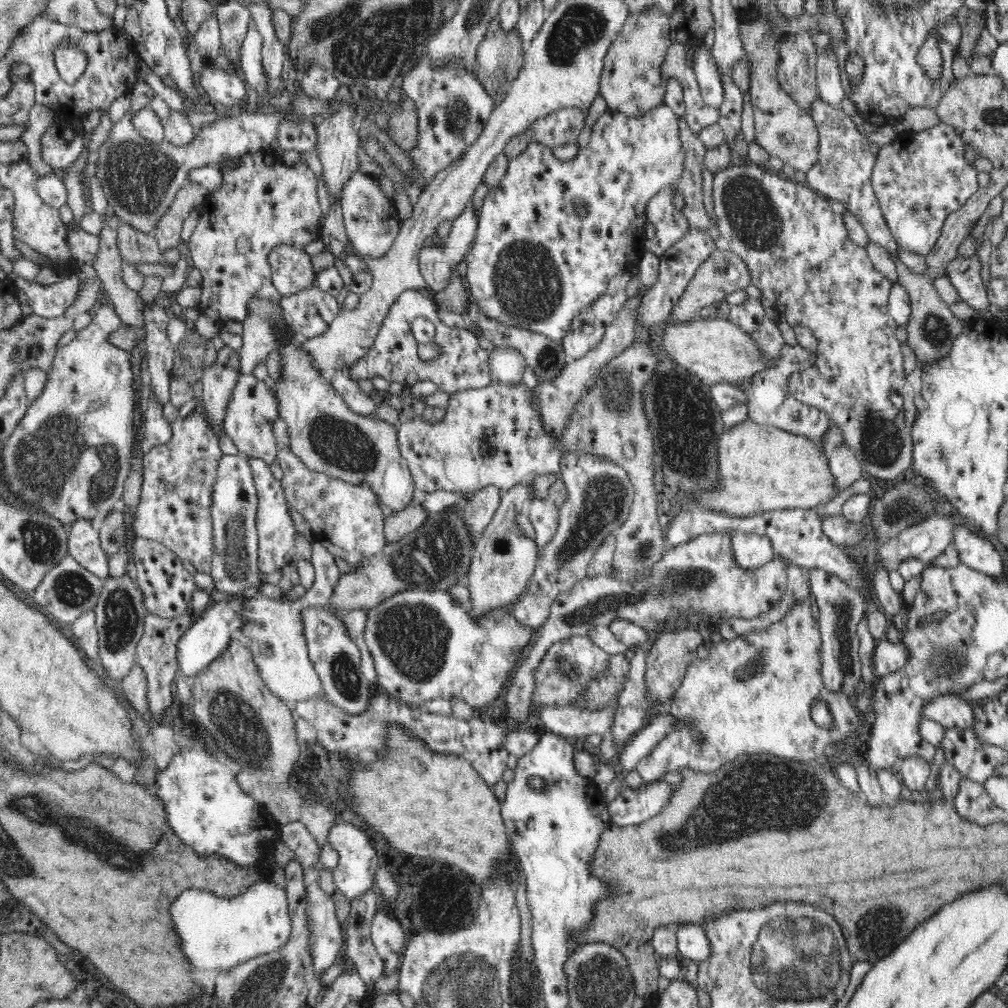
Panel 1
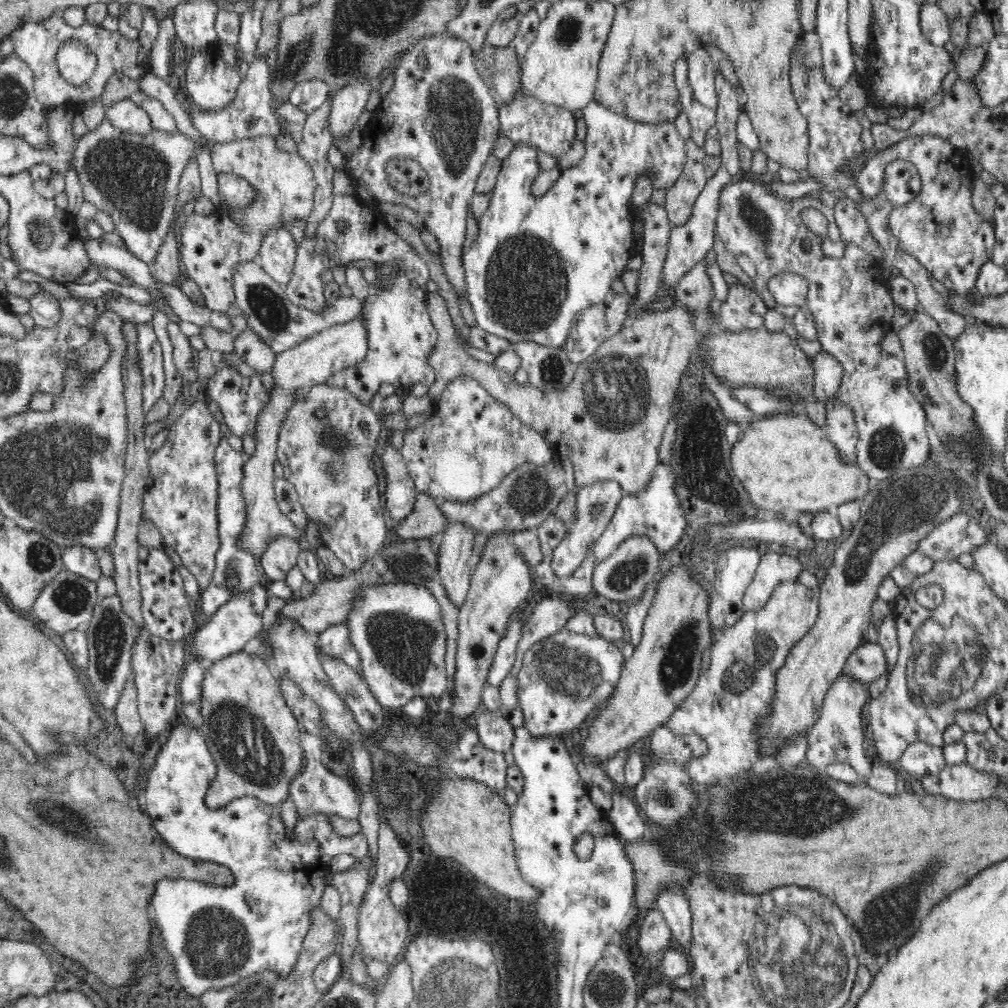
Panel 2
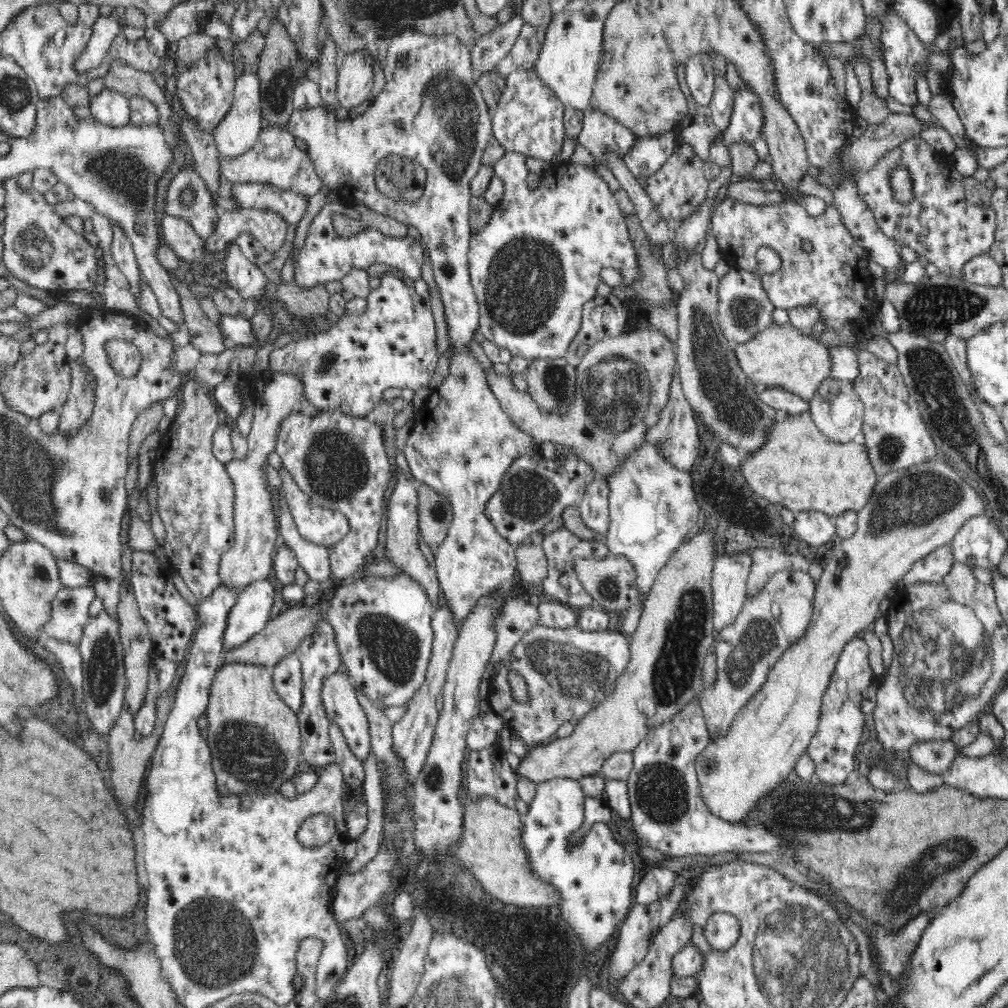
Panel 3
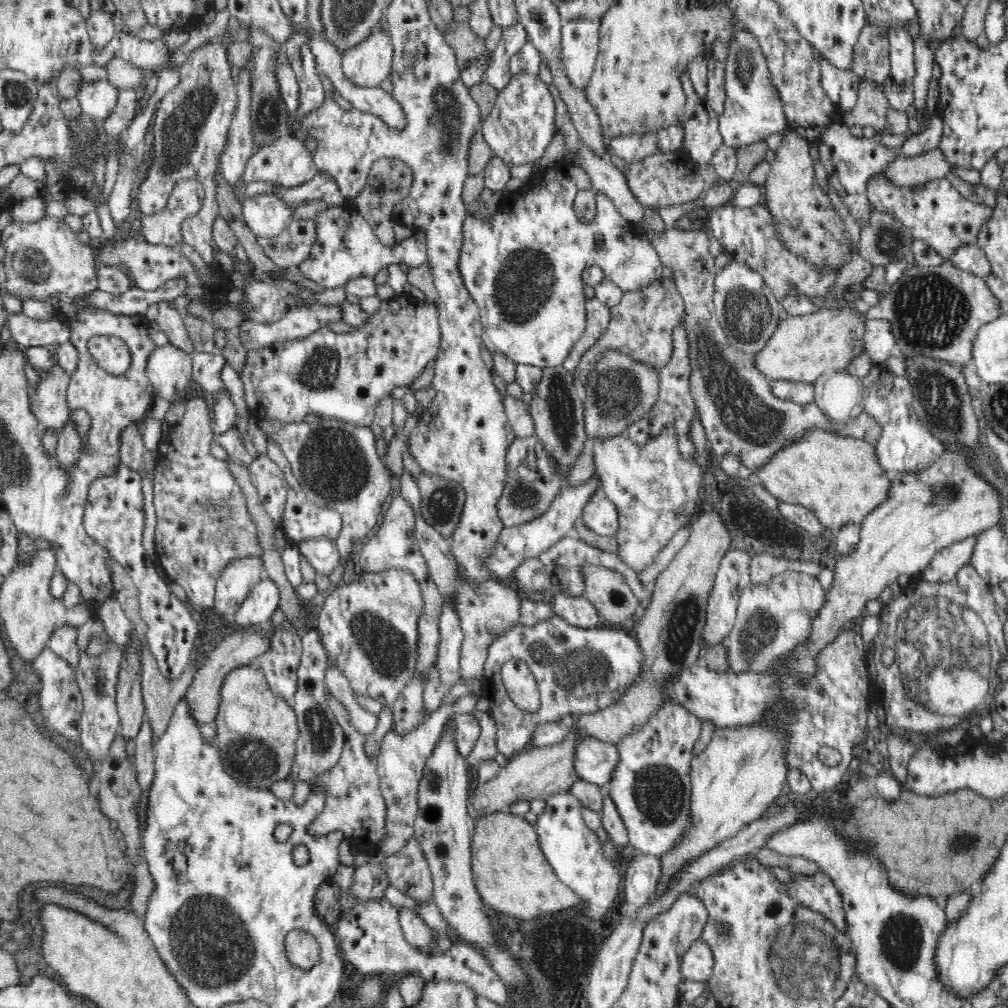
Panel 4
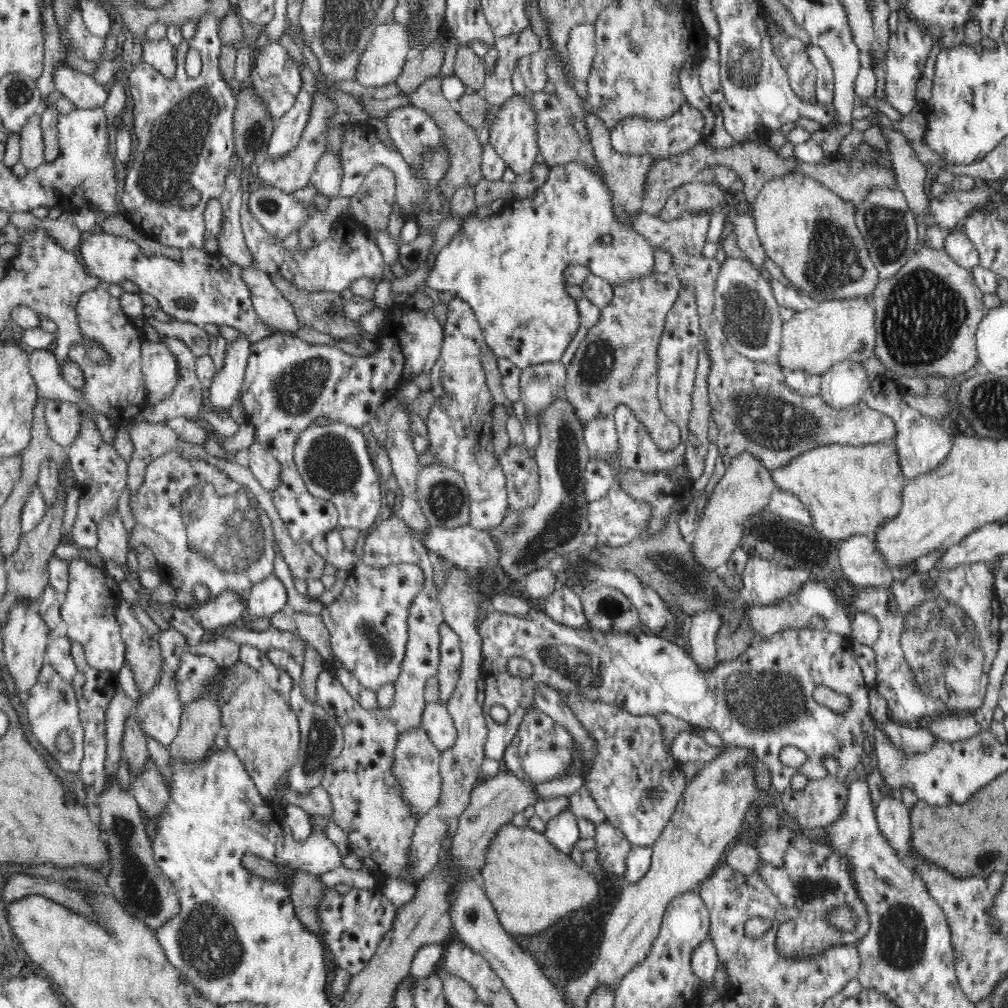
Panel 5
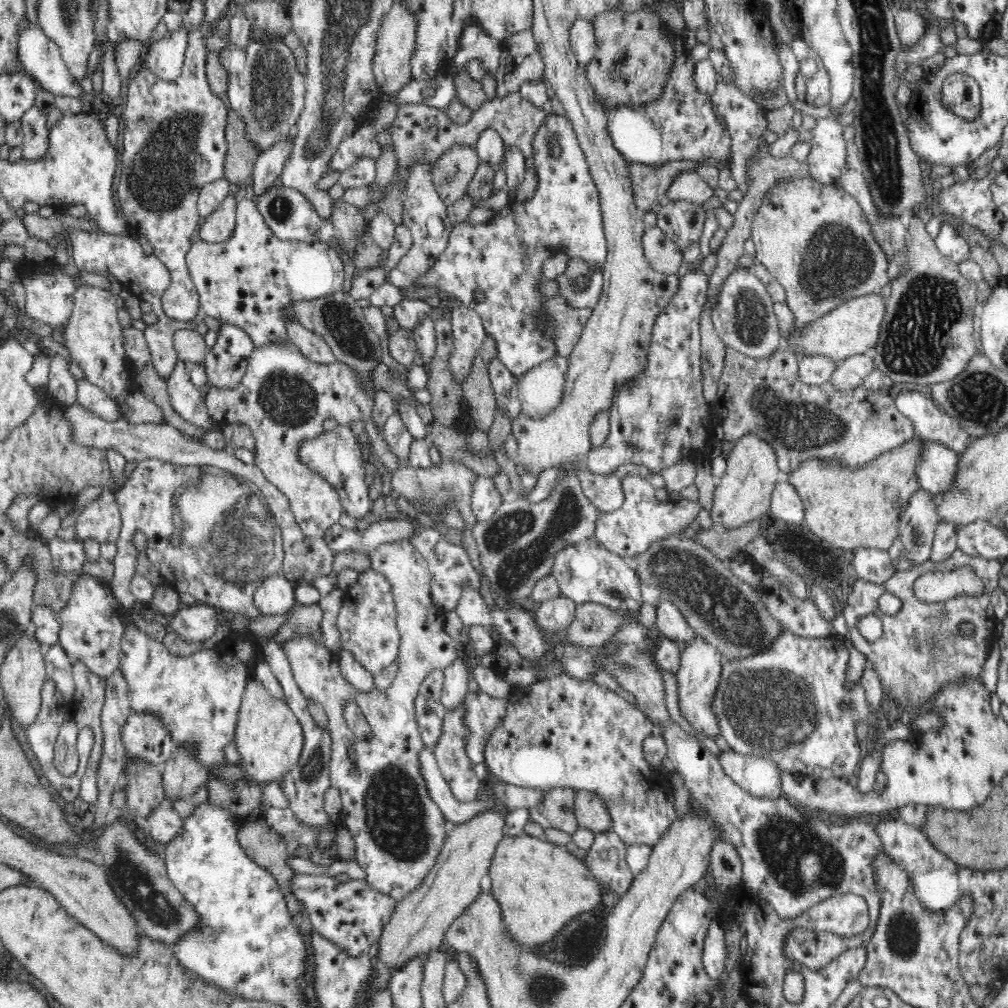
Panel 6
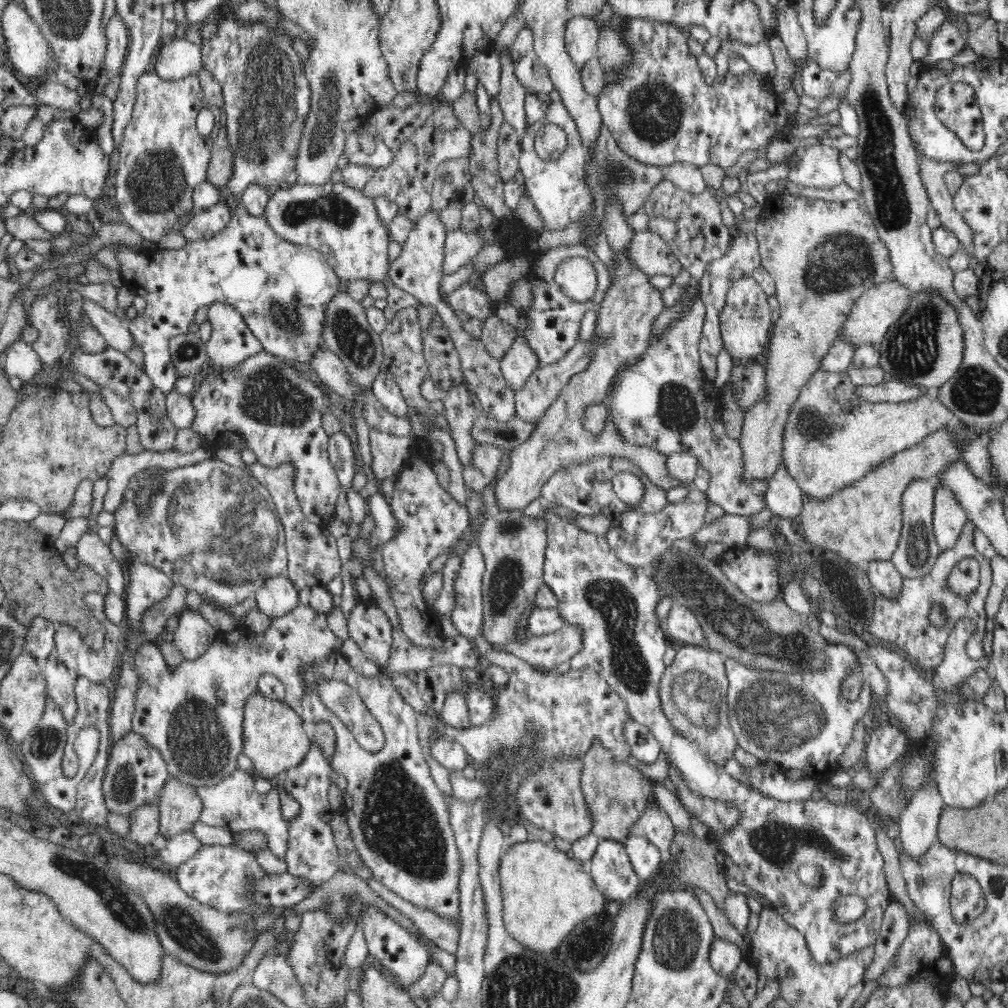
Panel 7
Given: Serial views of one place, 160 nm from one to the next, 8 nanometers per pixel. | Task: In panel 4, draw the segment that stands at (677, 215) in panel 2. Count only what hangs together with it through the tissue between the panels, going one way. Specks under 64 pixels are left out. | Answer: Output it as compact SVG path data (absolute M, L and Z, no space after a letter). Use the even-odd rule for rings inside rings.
M682 148L669 153L648 153L638 162L627 162L626 182L636 200L643 206L653 208L680 206L694 202L706 187L700 175L699 164L695 163Z

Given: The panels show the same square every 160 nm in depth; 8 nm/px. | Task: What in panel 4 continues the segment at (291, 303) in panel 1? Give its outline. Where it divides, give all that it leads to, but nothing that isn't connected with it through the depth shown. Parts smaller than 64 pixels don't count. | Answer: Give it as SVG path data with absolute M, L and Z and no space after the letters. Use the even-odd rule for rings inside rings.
M343 206L328 207L319 212L315 218L317 226L316 240L308 256L297 266L305 277L314 280L322 286L322 289L332 289L346 284L354 277L374 277L384 266L399 264L406 268L416 268L427 262L427 246L424 242L417 240L414 236L401 242L394 242L390 246L382 244L382 241L374 234L370 223L356 209L346 209Z

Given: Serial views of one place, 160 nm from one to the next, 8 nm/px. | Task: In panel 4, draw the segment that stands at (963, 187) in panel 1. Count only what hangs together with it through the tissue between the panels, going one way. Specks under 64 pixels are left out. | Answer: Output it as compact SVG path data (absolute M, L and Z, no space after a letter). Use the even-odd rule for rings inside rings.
M884 173L873 174L867 182L867 197L875 210L893 214L910 230L915 240L923 240L948 261L954 250L964 244L975 244L978 230L990 218L993 209L964 198L946 179L934 179L921 185L921 189L892 185Z

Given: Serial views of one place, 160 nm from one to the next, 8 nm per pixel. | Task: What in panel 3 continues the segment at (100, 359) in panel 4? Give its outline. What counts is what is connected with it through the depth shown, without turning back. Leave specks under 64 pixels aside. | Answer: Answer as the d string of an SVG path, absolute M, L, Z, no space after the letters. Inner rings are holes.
M122 340L109 341L105 345L111 368L124 378L134 377L141 366L142 355L136 344Z

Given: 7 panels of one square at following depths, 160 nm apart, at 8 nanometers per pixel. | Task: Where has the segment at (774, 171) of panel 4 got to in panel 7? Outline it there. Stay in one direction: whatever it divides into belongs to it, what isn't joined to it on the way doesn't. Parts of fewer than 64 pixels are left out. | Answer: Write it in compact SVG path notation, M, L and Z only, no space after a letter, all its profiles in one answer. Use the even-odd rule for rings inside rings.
M775 193L769 195L761 214L755 227L755 238L759 244L761 266L775 280L775 296L780 302L780 320L774 326L772 340L769 340L766 394L745 412L738 440L744 455L745 474L749 478L769 480L782 463L785 424L801 388L820 370L822 358L825 358L834 342L840 338L842 326L852 314L858 298L869 288L890 280L894 274L889 250L880 238L869 210L861 200L822 201Z

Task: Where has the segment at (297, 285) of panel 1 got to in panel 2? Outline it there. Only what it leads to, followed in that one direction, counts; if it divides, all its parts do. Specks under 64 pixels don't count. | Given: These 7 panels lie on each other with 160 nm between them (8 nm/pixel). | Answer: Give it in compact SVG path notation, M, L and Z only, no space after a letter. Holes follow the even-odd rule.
M271 227L262 238L259 262L278 284L286 287L296 262L297 242L288 229Z

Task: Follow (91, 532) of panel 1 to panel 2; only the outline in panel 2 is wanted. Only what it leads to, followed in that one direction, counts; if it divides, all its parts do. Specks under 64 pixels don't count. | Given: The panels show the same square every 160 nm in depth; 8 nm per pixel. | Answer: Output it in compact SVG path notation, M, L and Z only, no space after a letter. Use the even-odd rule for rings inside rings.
M82 545L69 546L62 548L62 560L68 571L80 575L82 578L88 578L96 582L101 578L102 569L98 564L97 554Z

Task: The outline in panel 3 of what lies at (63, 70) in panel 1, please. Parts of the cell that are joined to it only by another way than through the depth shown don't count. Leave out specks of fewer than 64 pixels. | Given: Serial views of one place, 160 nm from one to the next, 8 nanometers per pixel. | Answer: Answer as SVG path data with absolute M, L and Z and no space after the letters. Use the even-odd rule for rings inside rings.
M114 16L98 17L92 26L92 36L86 48L74 59L75 71L84 74L92 68L98 68L112 48L114 40L121 35L118 19Z

